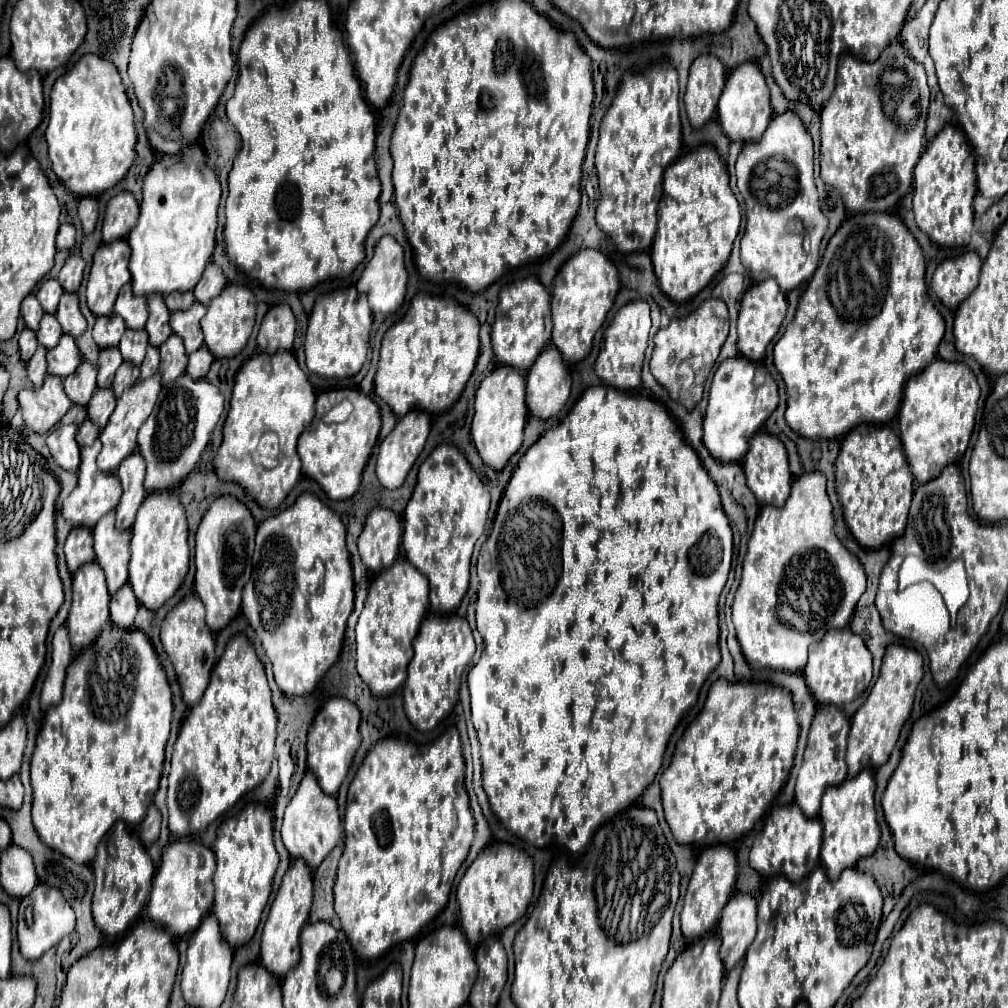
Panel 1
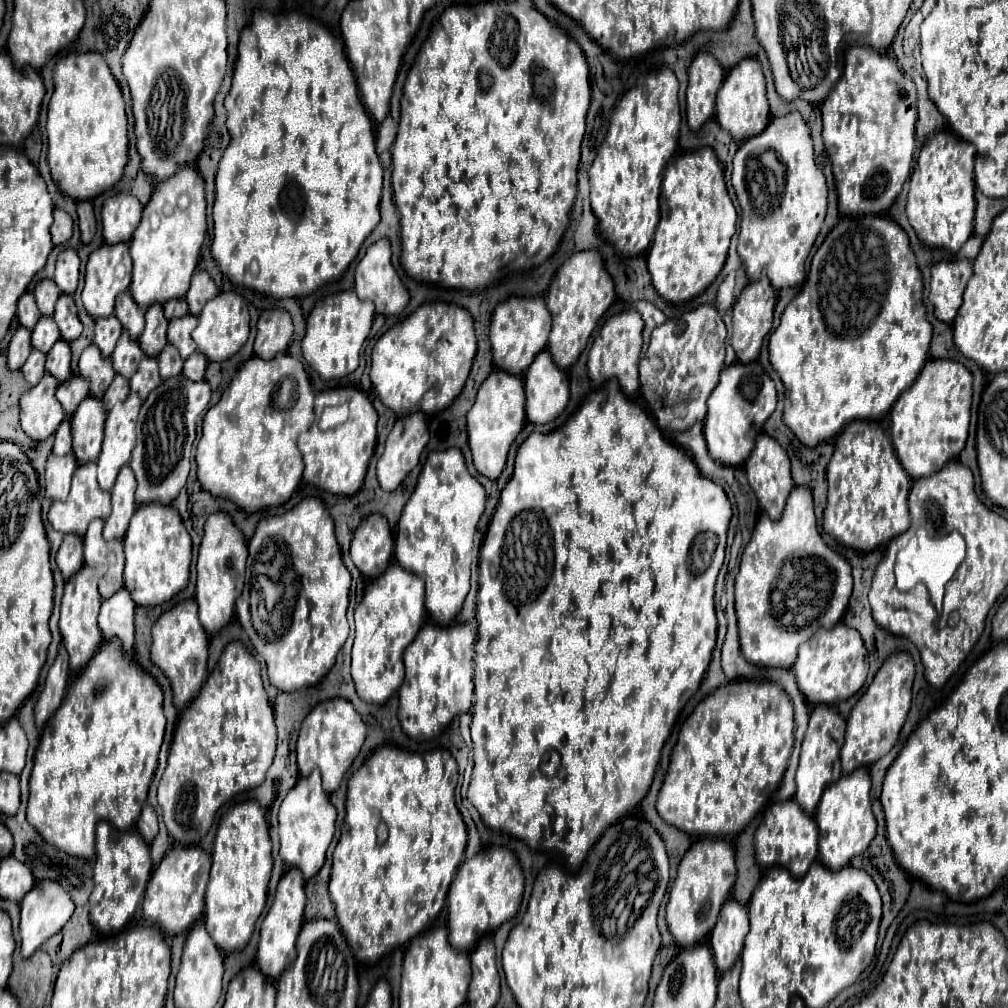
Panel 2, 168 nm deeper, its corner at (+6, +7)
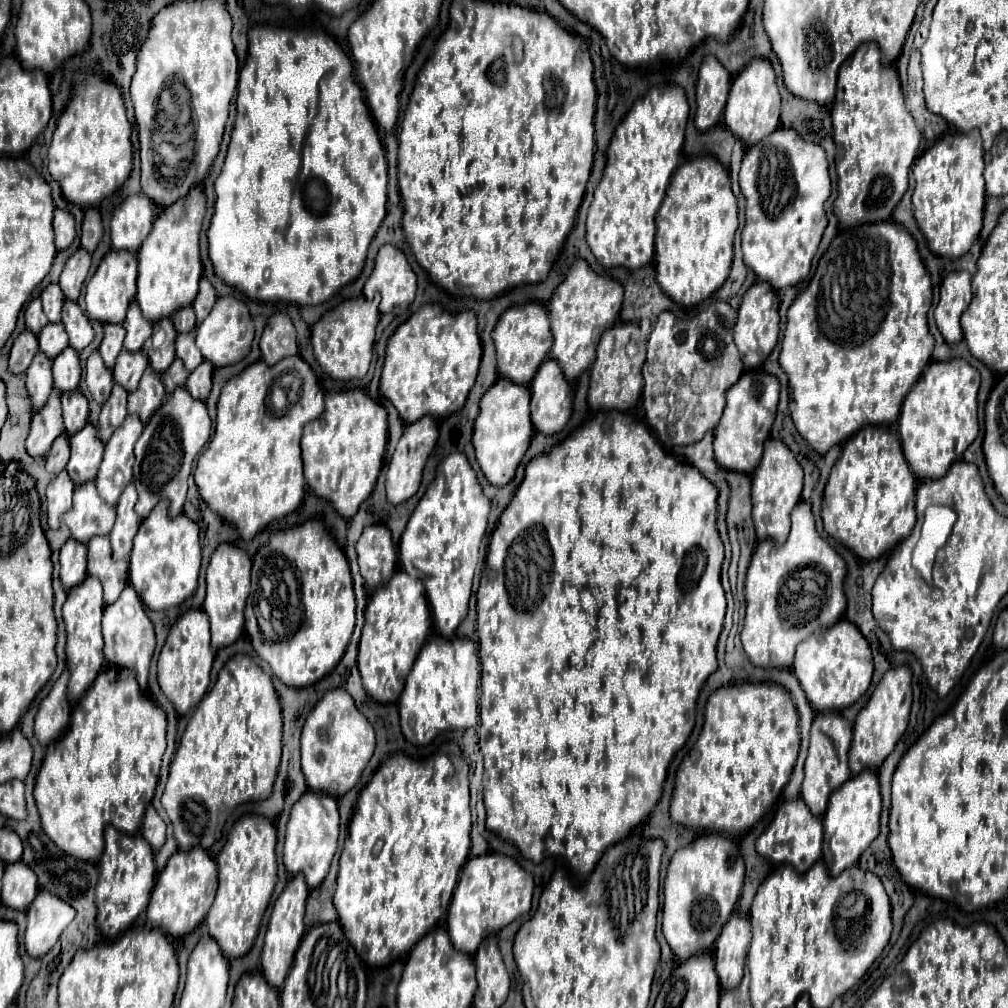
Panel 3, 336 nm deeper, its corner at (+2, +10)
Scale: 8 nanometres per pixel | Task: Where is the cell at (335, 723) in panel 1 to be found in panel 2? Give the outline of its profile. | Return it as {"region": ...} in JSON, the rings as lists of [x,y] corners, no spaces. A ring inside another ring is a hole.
{"region":[[[327,699],[321,701],[303,721],[299,737],[297,737],[297,767],[301,777],[311,775],[311,767],[321,769],[323,777],[323,789],[325,793],[333,793],[339,785],[347,769],[353,765],[355,757],[359,755],[359,749],[365,741],[365,725],[359,717],[359,713],[353,709],[353,705],[347,699]]]}

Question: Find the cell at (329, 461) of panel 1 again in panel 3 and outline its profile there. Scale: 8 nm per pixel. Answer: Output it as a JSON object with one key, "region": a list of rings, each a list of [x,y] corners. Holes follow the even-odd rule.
{"region":[[[343,390],[325,396],[321,418],[303,428],[301,450],[305,464],[305,480],[309,488],[329,500],[343,516],[355,516],[357,508],[369,498],[379,470],[383,466],[387,444],[387,412],[373,402],[363,390]]]}

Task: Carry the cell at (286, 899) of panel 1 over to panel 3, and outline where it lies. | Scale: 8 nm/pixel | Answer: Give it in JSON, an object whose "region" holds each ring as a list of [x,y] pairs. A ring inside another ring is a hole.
{"region":[[[297,874],[289,880],[289,884],[285,886],[285,890],[281,892],[281,896],[277,898],[271,918],[269,918],[269,926],[267,926],[267,936],[265,936],[265,946],[261,952],[261,968],[263,968],[263,976],[267,978],[269,986],[273,988],[281,988],[283,980],[287,976],[287,972],[293,966],[293,956],[295,950],[305,934],[305,900],[309,896],[309,886],[303,878],[303,874]]]}

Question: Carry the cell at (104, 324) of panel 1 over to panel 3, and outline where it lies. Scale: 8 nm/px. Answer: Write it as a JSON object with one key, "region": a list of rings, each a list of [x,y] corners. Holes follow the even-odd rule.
{"region":[[[105,324],[105,336],[99,346],[99,352],[107,368],[113,368],[117,354],[123,350],[123,338],[125,338],[125,330],[121,324]]]}

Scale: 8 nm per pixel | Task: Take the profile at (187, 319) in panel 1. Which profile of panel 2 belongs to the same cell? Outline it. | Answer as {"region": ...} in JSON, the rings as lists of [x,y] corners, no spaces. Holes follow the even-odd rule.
{"region":[[[185,315],[181,319],[171,319],[169,321],[169,331],[167,331],[169,343],[179,349],[183,359],[187,359],[197,349],[195,341],[191,337],[195,325],[197,325],[197,317],[193,317],[193,315]]]}

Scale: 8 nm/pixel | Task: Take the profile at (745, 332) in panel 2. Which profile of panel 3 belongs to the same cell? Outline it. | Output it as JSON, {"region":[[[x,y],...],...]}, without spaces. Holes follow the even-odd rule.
{"region":[[[755,282],[743,296],[743,304],[737,312],[735,324],[735,344],[739,348],[745,368],[751,370],[765,362],[765,358],[777,344],[777,334],[779,334],[779,296],[769,282]]]}

